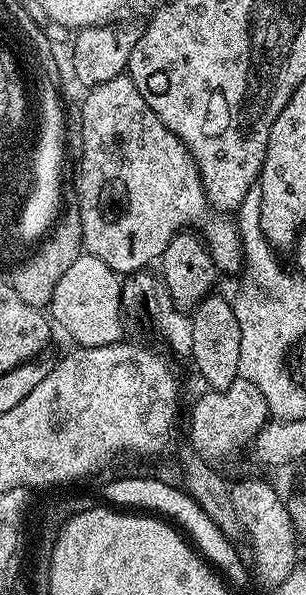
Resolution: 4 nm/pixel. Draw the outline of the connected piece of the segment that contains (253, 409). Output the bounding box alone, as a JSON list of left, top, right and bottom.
[189,378,271,461]

